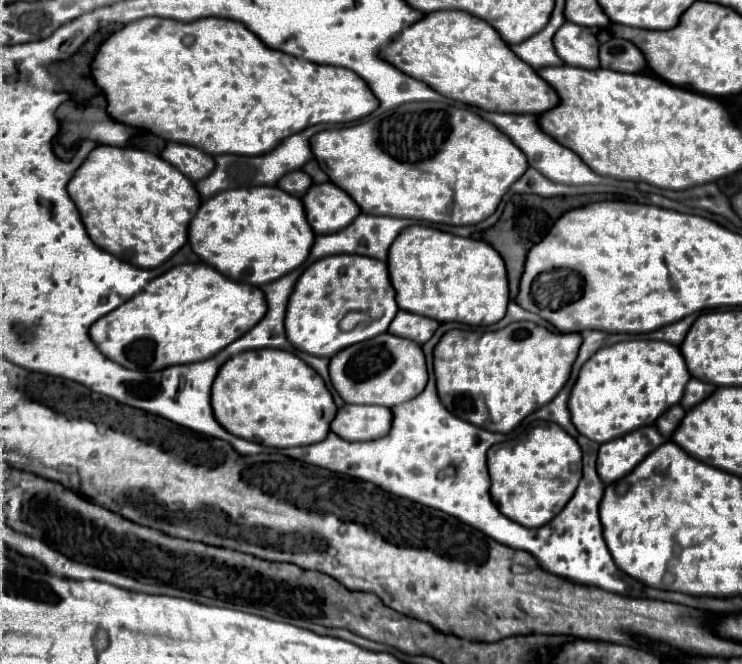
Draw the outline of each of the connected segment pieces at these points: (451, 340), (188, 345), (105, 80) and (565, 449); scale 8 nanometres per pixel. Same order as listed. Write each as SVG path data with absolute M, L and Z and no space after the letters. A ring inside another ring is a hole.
M532 321L510 323L498 331L448 331L434 349L434 373L442 403L460 419L496 433L514 431L530 413L550 403L570 377L582 345L580 333L552 333Z
M182 263L152 279L148 287L134 299L126 301L112 313L104 315L90 327L90 339L112 361L134 371L158 371L170 365L184 365L214 357L218 351L246 335L266 313L266 297L254 285L242 285L222 277L204 263Z
M148 17L128 23L102 43L92 63L92 75L106 93L110 117L126 125L150 129L162 139L194 145L210 155L262 155L310 125L352 123L378 107L378 99L354 71L314 65L312 61L270 49L242 23L220 17L190 23Z
M532 421L526 431L510 441L492 445L488 449L488 473L490 473L490 495L496 507L512 521L524 527L542 527L556 517L568 499L574 495L582 477L582 453L574 437L570 437L560 425L550 421Z

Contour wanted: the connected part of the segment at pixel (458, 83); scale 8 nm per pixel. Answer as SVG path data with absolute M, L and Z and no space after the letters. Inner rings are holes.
M436 11L424 15L424 19L406 27L406 31L398 35L398 39L386 45L382 49L382 57L406 75L424 81L440 95L450 97L454 101L462 101L472 107L480 107L484 111L542 115L560 103L558 93L538 75L536 69L532 69L528 63L522 63L522 59L514 51L510 51L508 43L504 43L504 39L494 27L464 11Z

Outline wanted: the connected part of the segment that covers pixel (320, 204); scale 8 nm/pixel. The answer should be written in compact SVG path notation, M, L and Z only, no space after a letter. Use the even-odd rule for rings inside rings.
M334 183L312 185L302 197L302 203L308 223L316 235L336 233L350 225L350 221L354 221L354 217L360 213L358 205L354 205L354 199Z

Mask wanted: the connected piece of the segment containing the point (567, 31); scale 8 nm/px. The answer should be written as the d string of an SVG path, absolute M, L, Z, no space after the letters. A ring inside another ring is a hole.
M566 21L554 35L554 47L566 65L582 65L582 69L598 67L600 45L588 27Z

